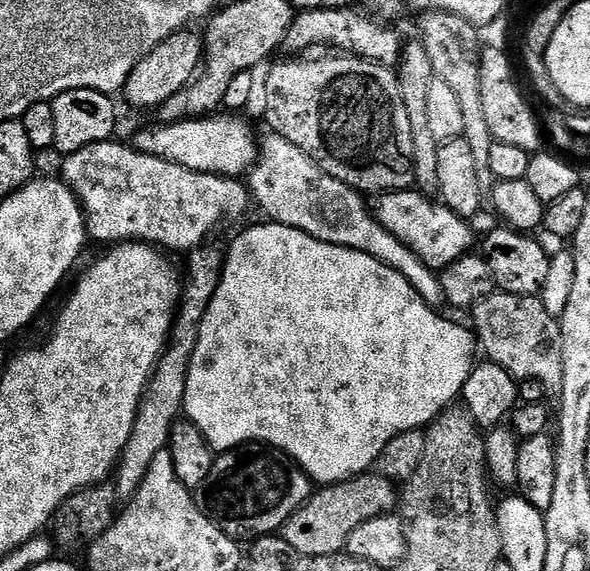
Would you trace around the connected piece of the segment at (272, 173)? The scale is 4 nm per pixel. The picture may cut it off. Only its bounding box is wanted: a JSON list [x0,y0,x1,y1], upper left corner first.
[247,133,446,308]

